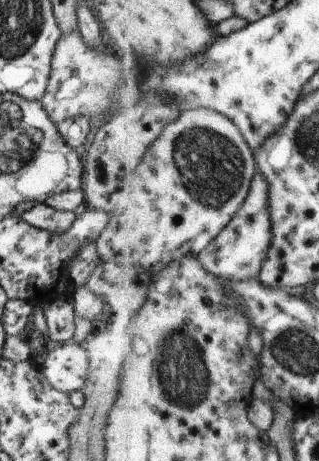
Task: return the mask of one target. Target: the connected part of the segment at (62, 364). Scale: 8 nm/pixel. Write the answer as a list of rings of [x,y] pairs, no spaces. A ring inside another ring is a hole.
[[[72,341],[46,351],[45,359],[38,362],[42,374],[58,391],[70,394],[80,391],[88,380],[90,360],[88,352]]]

